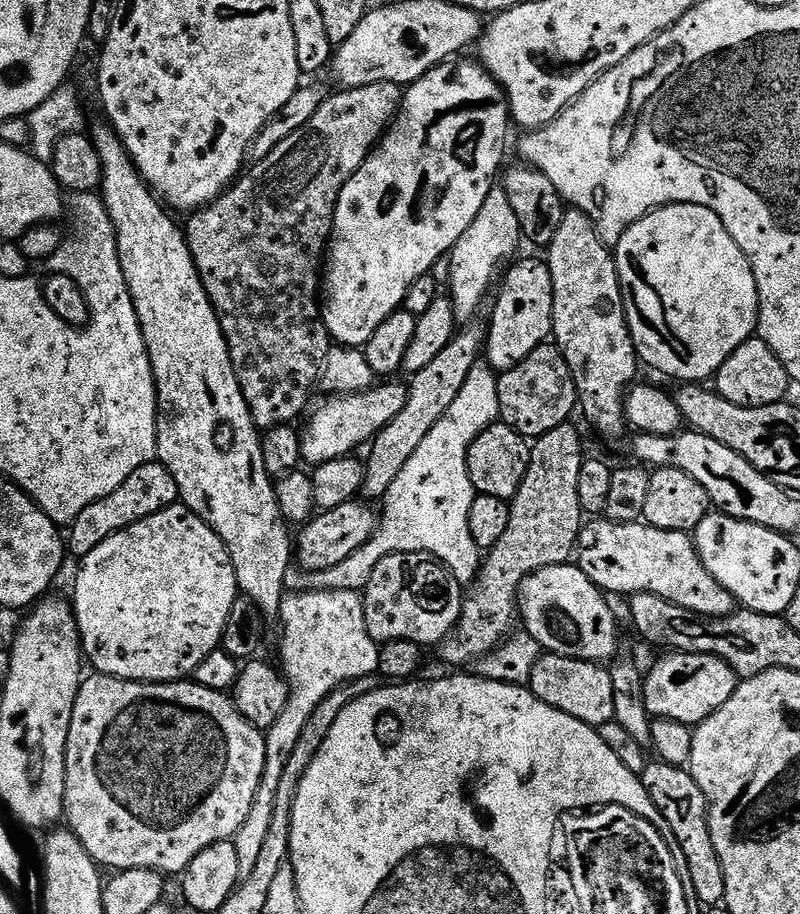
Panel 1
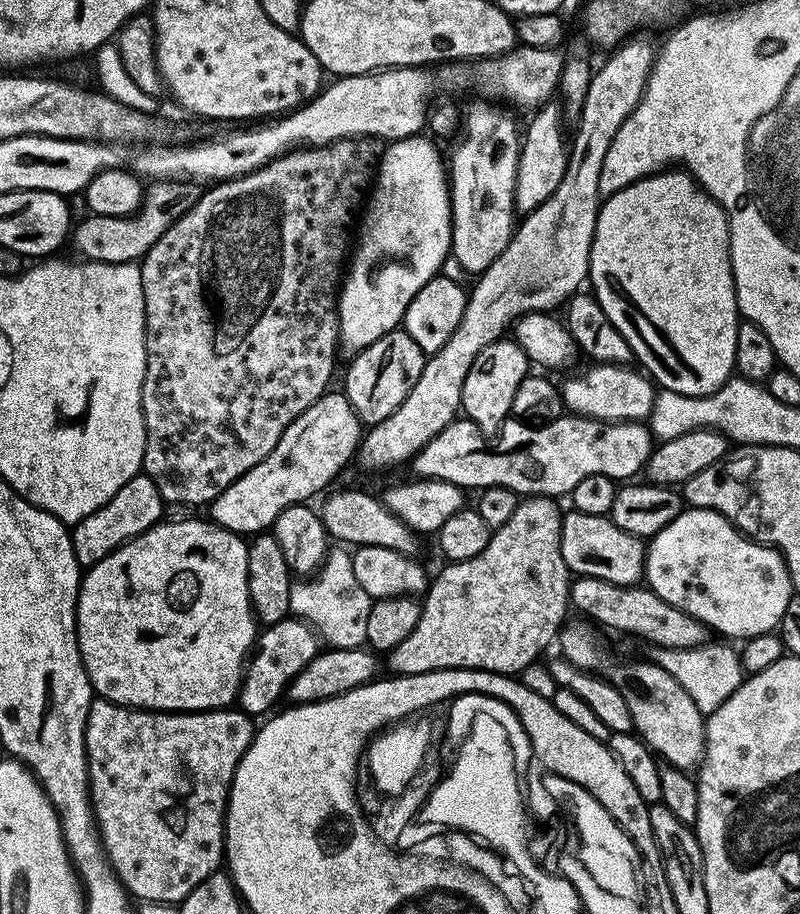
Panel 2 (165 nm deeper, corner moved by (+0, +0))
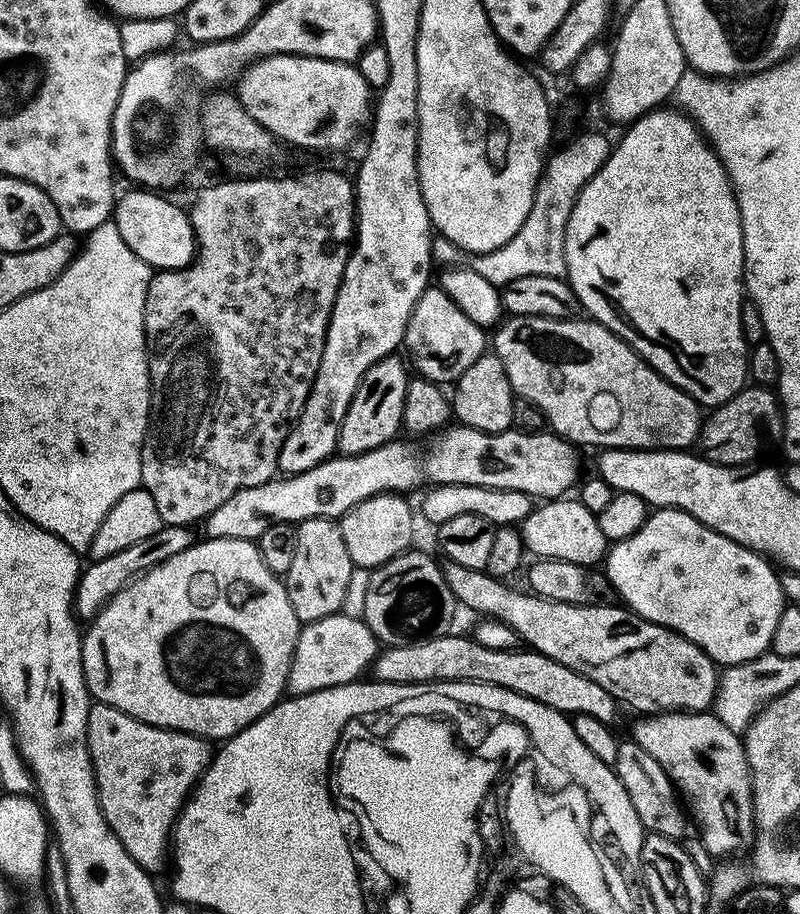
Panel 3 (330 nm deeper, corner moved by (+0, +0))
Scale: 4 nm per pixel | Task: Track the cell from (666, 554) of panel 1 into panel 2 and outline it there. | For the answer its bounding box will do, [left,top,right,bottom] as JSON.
[562,511,646,588]

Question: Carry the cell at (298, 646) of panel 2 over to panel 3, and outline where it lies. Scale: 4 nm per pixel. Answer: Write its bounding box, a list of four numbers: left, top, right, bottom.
[288,614,378,697]

